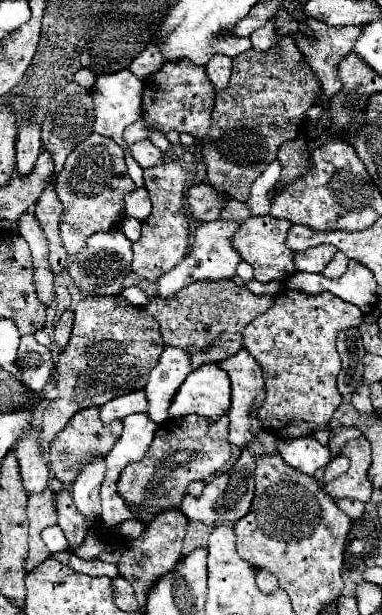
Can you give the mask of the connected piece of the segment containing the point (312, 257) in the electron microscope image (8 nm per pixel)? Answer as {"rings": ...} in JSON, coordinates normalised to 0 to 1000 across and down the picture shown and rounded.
{"rings":[[[830,398],[830,402],[809,402],[798,408],[777,408],[767,418],[772,437],[804,441],[804,444],[846,444],[851,431],[866,424],[877,408],[882,405],[872,398]]]}

